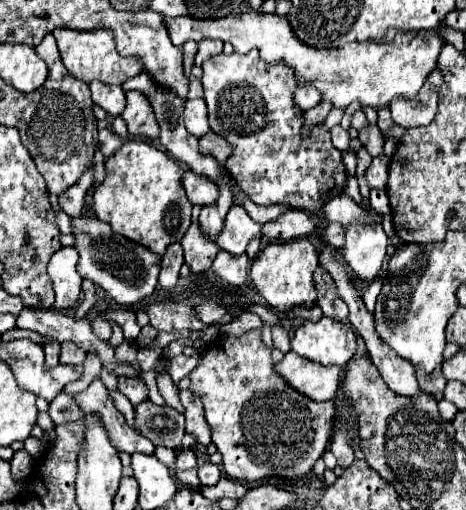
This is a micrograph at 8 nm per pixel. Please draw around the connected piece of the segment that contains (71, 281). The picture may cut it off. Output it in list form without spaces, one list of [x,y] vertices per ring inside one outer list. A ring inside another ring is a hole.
[[[60,248],[48,264],[48,274],[54,282],[54,292],[56,292],[56,310],[68,310],[74,308],[80,292],[82,292],[82,278],[76,274],[76,262],[78,254],[74,248]]]

